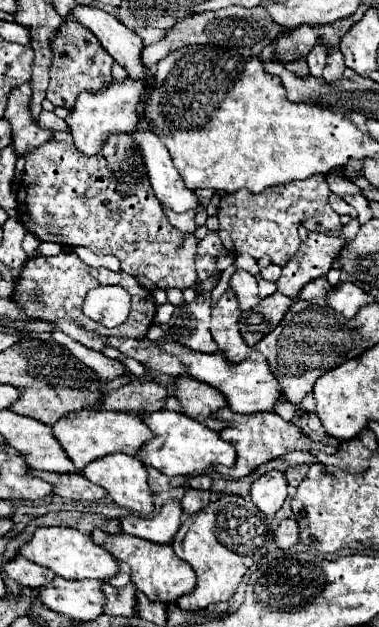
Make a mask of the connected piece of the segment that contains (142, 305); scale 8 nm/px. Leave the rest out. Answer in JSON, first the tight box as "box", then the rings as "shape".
{"box":[100,274,156,338],"shape":[[[124,274],[124,290],[132,296],[132,310],[130,316],[124,324],[120,324],[118,328],[104,328],[100,326],[100,334],[106,336],[132,336],[132,338],[144,338],[150,330],[150,326],[154,324],[154,314],[156,314],[156,304],[152,300],[152,294],[138,284],[138,280],[134,276]]]}

